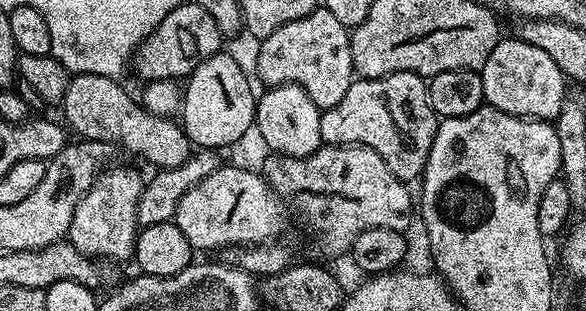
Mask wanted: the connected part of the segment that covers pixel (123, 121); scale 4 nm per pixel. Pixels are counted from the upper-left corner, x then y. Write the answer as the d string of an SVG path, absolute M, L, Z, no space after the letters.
M79 73L70 76L67 95L63 95L59 109L65 112L64 124L70 130L74 129L78 138L87 141L103 141L122 145L129 153L153 165L154 170L179 167L191 156L191 142L185 135L185 130L173 117L159 117L154 113L148 113L136 100L129 98L127 90L121 86L122 82L116 77L104 77L103 75L91 75Z

